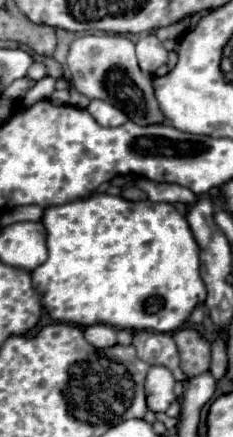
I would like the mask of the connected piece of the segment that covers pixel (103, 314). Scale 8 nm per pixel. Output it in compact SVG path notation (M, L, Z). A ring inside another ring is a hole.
M91 195L89 199L79 199L73 203L65 203L65 205L57 205L57 207L49 207L43 215L43 225L47 227L47 261L43 265L39 265L31 277L33 277L33 285L37 289L37 293L41 293L43 299L43 307L47 311L47 315L57 321L57 323L73 323L73 325L95 325L97 323L105 323L111 327L119 327L119 329L135 329L135 331L155 331L155 333L173 333L177 329L181 329L185 325L185 321L189 319L191 311L201 305L207 297L207 289L205 283L199 275L199 245L193 239L193 233L189 229L189 223L183 215L177 213L177 209L171 203L153 203L153 201L145 201L145 205L127 201L123 197L115 197L115 195Z

